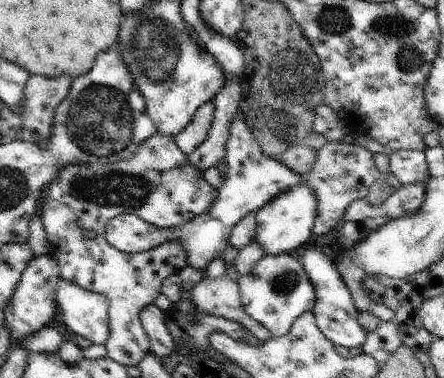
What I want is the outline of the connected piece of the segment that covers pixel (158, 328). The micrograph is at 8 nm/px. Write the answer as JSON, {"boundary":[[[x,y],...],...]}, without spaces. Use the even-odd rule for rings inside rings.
{"boundary":[[[150,304],[140,312],[140,321],[150,340],[150,350],[163,362],[165,356],[174,352],[174,342],[165,324],[166,312]]]}

